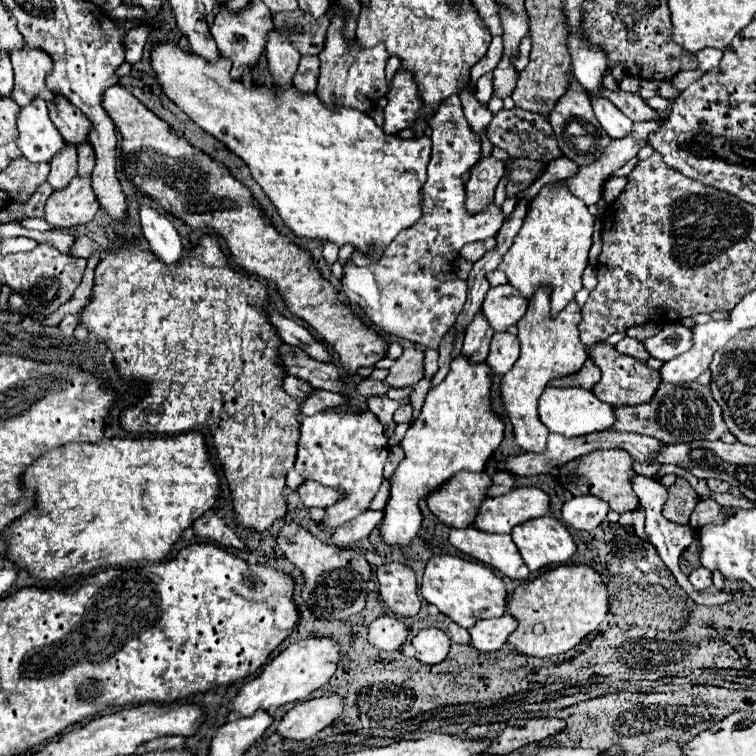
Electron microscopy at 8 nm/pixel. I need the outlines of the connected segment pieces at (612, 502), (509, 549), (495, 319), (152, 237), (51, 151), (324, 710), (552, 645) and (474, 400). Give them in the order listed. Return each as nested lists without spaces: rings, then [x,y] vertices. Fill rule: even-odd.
[[[600,449],[600,451],[592,451],[580,459],[574,461],[574,469],[572,469],[572,463],[562,471],[562,473],[570,473],[568,475],[568,481],[564,483],[566,489],[572,493],[572,495],[598,495],[600,499],[608,501],[608,505],[612,511],[616,513],[624,513],[624,511],[634,511],[638,509],[638,499],[630,487],[630,479],[634,477],[634,471],[632,471],[632,457],[622,451],[622,449]]]
[[[466,527],[466,529],[452,529],[450,543],[458,551],[482,561],[484,565],[498,569],[502,575],[510,579],[526,581],[530,575],[510,535],[482,533],[474,527]]]
[[[504,283],[488,291],[482,313],[486,315],[494,331],[506,331],[510,325],[516,325],[522,319],[526,307],[528,301],[518,291],[514,291],[510,283]]]
[[[142,205],[140,207],[140,225],[142,233],[150,243],[152,253],[158,255],[158,259],[166,265],[176,265],[182,257],[182,241],[170,219],[160,213],[154,207]]]
[[[32,99],[28,107],[22,107],[16,125],[20,131],[18,147],[32,163],[48,163],[64,147],[62,135],[48,117],[44,99]]]
[[[324,695],[298,703],[284,715],[278,733],[286,739],[310,739],[324,727],[332,725],[342,715],[342,711],[344,701],[338,695]]]
[[[566,563],[518,585],[508,597],[508,611],[518,621],[518,629],[510,635],[508,645],[524,655],[548,657],[570,651],[604,621],[608,593],[600,575],[590,565]],[[538,623],[544,625],[542,635],[534,633],[534,625]]]
[[[460,355],[452,361],[446,379],[428,391],[422,413],[400,441],[404,459],[396,467],[390,483],[392,493],[384,507],[382,537],[390,545],[408,545],[422,527],[420,501],[448,481],[458,471],[484,471],[488,459],[504,437],[504,421],[492,411],[488,363],[472,363]]]

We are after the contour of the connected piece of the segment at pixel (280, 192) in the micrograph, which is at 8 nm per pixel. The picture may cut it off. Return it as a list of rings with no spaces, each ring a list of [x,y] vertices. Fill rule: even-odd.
[[[156,41],[150,49],[150,65],[152,65],[152,73],[156,75],[162,91],[168,95],[168,99],[172,99],[172,103],[176,103],[180,107],[180,111],[188,113],[190,119],[194,123],[198,123],[200,129],[204,129],[206,133],[210,133],[212,137],[216,137],[220,143],[224,143],[232,153],[236,153],[250,169],[254,181],[262,187],[262,191],[270,197],[270,201],[276,205],[280,217],[286,221],[286,225],[298,235],[298,237],[308,237],[308,239],[320,239],[320,241],[334,241],[336,245],[344,245],[344,243],[352,243],[356,249],[360,249],[362,253],[370,255],[372,259],[380,259],[384,247],[402,231],[412,227],[420,217],[422,217],[422,197],[420,197],[420,187],[426,183],[426,165],[430,161],[430,139],[426,135],[420,137],[410,137],[410,139],[402,139],[398,135],[386,135],[382,131],[382,127],[378,127],[368,115],[360,113],[358,109],[350,109],[350,107],[342,107],[338,105],[336,109],[330,109],[326,103],[322,103],[314,93],[312,95],[300,95],[292,85],[286,91],[278,91],[278,87],[274,85],[244,85],[242,79],[234,79],[230,77],[230,59],[224,59],[220,55],[220,59],[216,63],[208,63],[206,59],[198,59],[198,55],[192,55],[190,51],[182,51],[182,47],[178,43],[170,43],[170,41]]]

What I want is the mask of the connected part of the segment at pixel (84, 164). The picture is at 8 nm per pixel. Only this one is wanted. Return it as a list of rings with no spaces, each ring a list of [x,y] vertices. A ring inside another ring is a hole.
[[[90,143],[78,147],[78,175],[90,175],[94,169],[94,149]]]

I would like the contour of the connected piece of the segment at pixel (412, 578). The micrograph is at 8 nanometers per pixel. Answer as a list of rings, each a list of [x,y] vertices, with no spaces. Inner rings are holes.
[[[384,563],[376,569],[380,581],[380,597],[402,617],[412,617],[420,611],[418,583],[414,571],[404,563]]]

